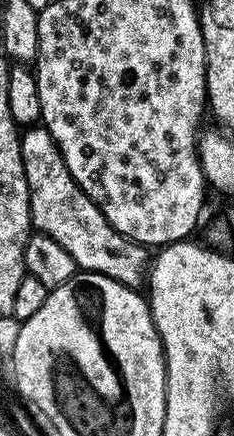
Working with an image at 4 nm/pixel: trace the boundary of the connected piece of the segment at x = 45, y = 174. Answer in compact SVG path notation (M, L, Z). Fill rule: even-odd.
M30 125L21 132L24 173L30 190L30 221L35 232L52 237L74 258L75 268L104 273L127 285L145 284L152 255L143 244L124 237L100 213L100 209L76 185L68 165L48 129Z

